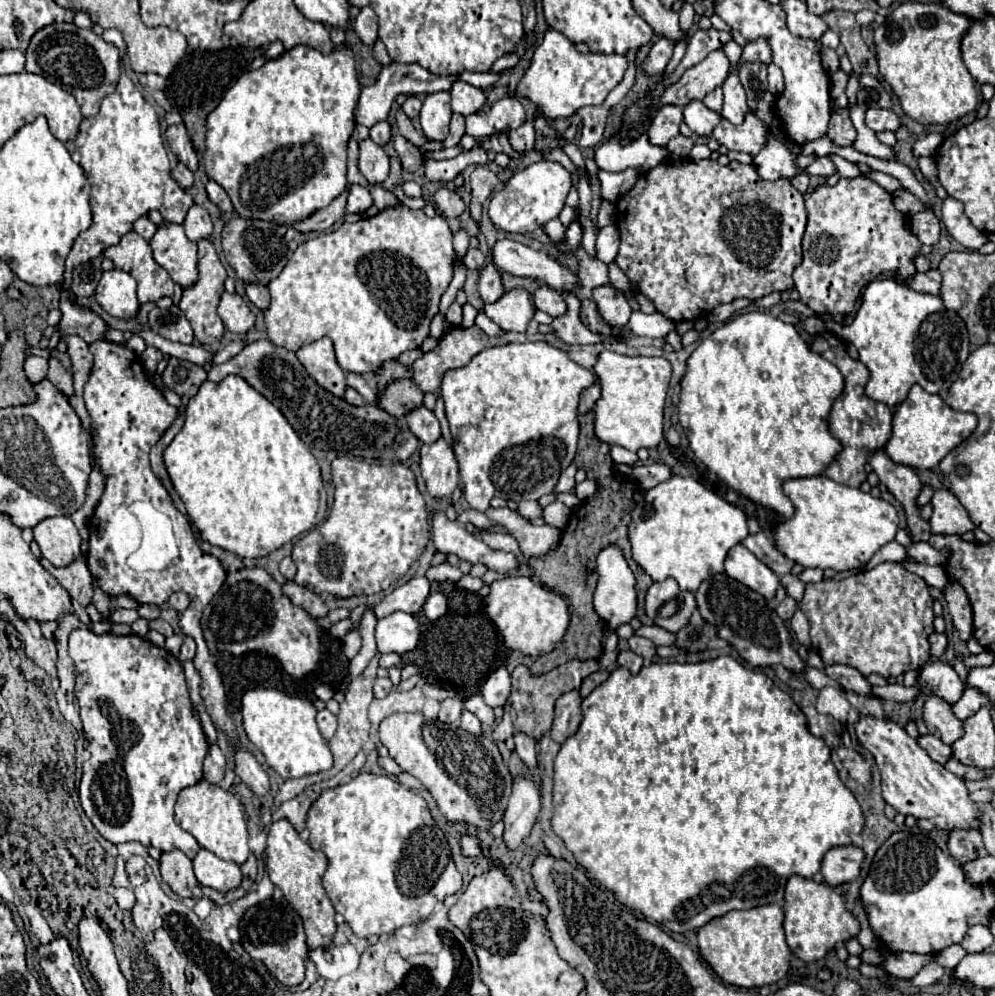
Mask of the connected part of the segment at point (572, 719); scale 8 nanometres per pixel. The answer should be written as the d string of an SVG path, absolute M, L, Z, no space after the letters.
M577 690L561 694L555 702L555 716L551 726L551 738L555 742L565 742L571 734L577 732L581 724L581 696Z

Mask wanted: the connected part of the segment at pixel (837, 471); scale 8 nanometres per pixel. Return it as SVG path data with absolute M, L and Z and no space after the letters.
M821 332L821 334L813 336L809 346L819 356L823 356L831 364L835 364L839 368L839 372L843 374L843 378L845 378L845 388L843 388L841 396L835 400L835 404L831 408L831 416L829 416L829 430L843 444L843 450L831 462L831 466L825 470L825 476L835 480L835 482L843 482L847 486L859 488L859 484L865 482L865 478L867 478L865 476L865 464L867 464L869 456L873 452L881 450L885 446L885 442L889 440L889 436L891 436L893 412L887 404L875 402L875 400L865 396L865 384L869 382L869 370L861 360L853 360L847 354L845 342L841 338L837 338L831 332Z

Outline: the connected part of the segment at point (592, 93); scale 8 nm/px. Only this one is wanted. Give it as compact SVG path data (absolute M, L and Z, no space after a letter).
M549 30L537 44L529 70L517 86L517 94L529 98L549 120L567 118L581 106L603 104L607 94L623 80L627 70L625 56L579 54L575 44L557 30Z

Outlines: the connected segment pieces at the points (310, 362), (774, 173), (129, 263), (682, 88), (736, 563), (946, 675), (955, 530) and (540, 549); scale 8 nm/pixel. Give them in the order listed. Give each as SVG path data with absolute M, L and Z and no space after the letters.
M319 338L299 348L297 358L301 360L305 370L311 374L311 378L315 378L319 386L323 386L325 390L329 390L339 398L345 394L345 388L347 388L345 372L335 360L333 342L329 338Z
M769 134L765 148L757 156L753 156L751 164L763 180L791 178L801 172L795 168L795 154L791 154L773 134Z
M133 230L127 232L119 244L109 246L103 256L109 258L115 268L121 268L137 280L137 298L141 304L173 296L175 282L171 282L167 270L153 260L149 242Z
M715 50L699 64L687 68L675 84L667 86L659 98L659 104L661 106L673 104L685 108L687 102L703 100L707 92L721 86L727 74L729 74L729 60L723 50Z
M735 544L725 558L725 572L749 586L751 590L759 592L765 600L771 600L775 596L775 590L779 586L779 576L767 568L751 550L747 550L743 544Z
M931 660L919 670L917 686L921 690L925 686L929 694L935 694L949 704L957 702L965 690L965 684L959 680L957 672L947 662L941 660Z
M947 488L935 490L931 506L933 506L933 516L929 522L933 534L965 534L975 528L967 510L951 490Z
M489 508L485 514L493 522L507 528L507 532L517 540L525 558L543 556L545 552L557 548L561 532L553 526L535 526L511 508Z

